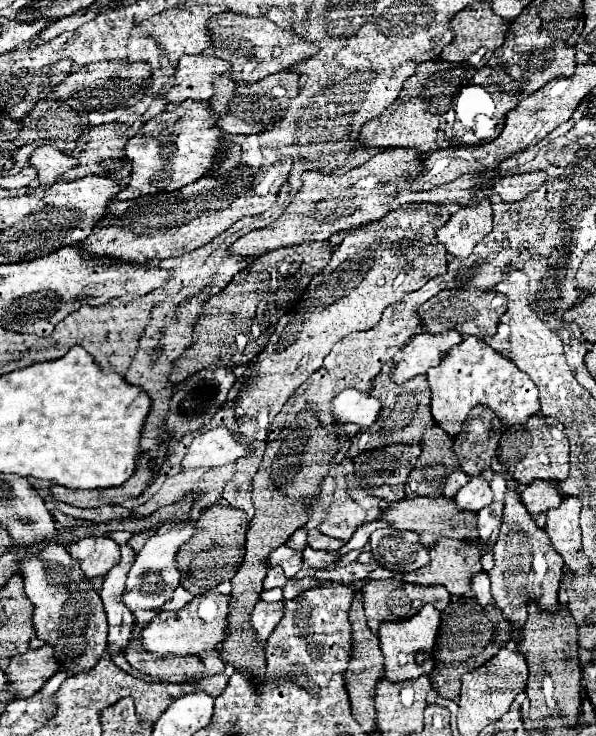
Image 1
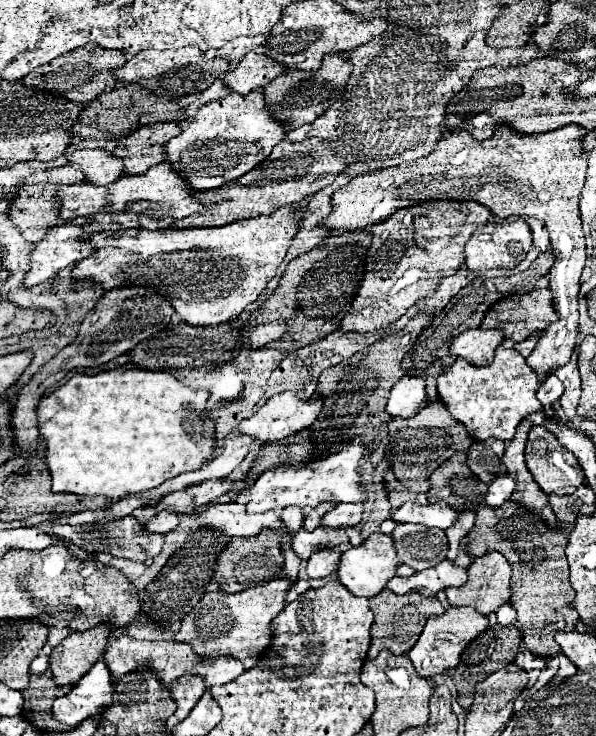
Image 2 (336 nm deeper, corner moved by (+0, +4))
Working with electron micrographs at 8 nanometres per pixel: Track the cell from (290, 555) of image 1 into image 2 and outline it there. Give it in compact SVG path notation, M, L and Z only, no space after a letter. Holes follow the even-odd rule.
M331 548L327 552L315 552L307 562L309 578L325 578L337 572L337 564L341 560L343 548Z

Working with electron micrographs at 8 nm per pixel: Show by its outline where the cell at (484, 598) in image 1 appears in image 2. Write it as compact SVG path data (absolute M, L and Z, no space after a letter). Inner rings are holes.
M505 604L503 608L499 608L499 612L495 614L495 618L497 618L497 622L501 626L513 626L513 624L517 624L515 622L515 612L513 612L513 608L509 604Z

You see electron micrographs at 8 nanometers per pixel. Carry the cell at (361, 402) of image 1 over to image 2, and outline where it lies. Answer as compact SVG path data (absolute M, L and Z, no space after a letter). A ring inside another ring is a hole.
M405 376L393 386L393 390L389 394L389 402L387 402L387 412L391 416L411 418L425 404L427 404L425 380L415 378L415 376Z

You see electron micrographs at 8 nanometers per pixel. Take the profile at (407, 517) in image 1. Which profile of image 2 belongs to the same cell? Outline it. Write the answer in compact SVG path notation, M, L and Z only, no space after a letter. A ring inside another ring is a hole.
M507 500L501 508L479 508L475 528L469 532L469 536L473 536L473 544L469 544L471 556L483 556L495 550L501 552L513 566L511 606L517 610L517 622L523 630L523 640L535 656L549 660L559 652L553 636L561 630L575 630L577 624L577 612L569 608L569 600L573 600L569 564L565 558L569 532L547 526L547 522L535 512L513 500Z

